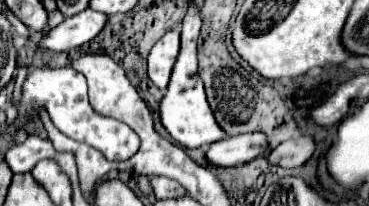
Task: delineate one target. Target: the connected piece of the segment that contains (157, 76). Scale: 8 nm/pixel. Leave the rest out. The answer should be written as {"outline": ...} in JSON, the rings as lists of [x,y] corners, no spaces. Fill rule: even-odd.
{"outline":[[[176,30],[166,32],[152,48],[148,56],[148,78],[160,90],[166,90],[168,78],[172,74],[172,66],[180,52],[180,34]]]}

